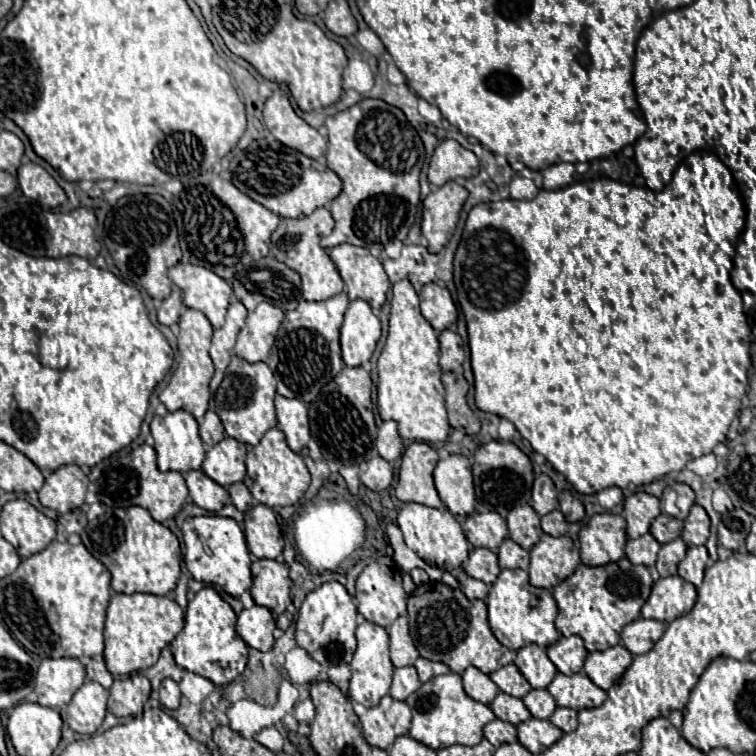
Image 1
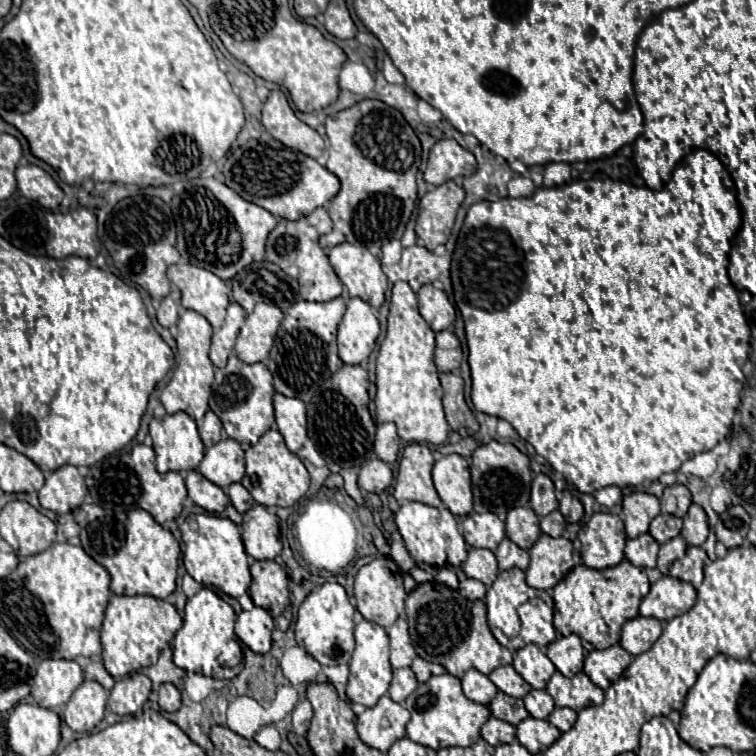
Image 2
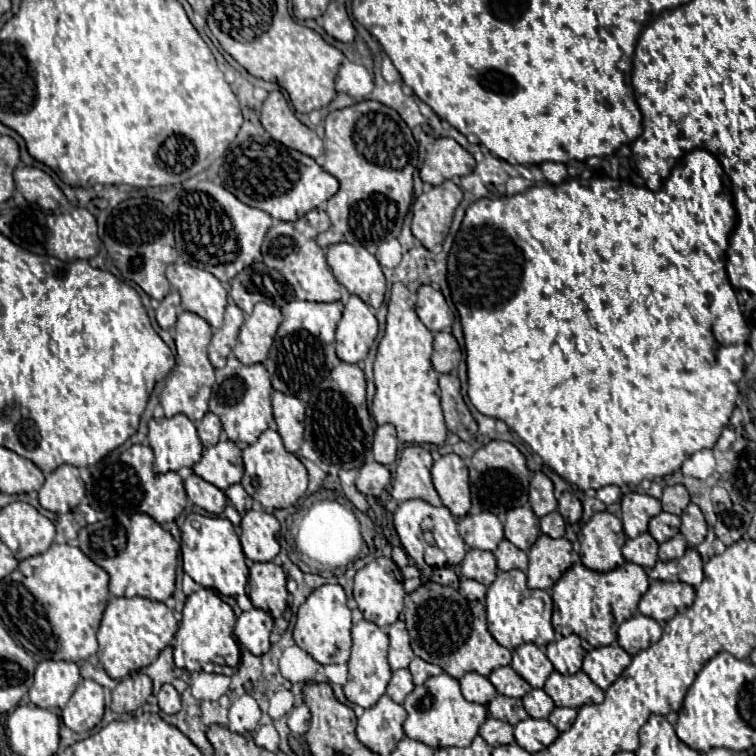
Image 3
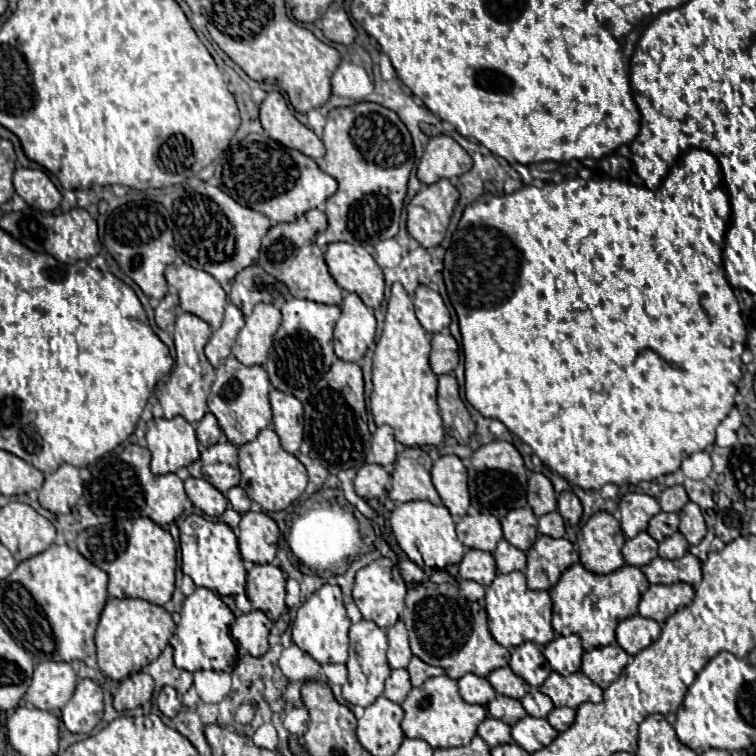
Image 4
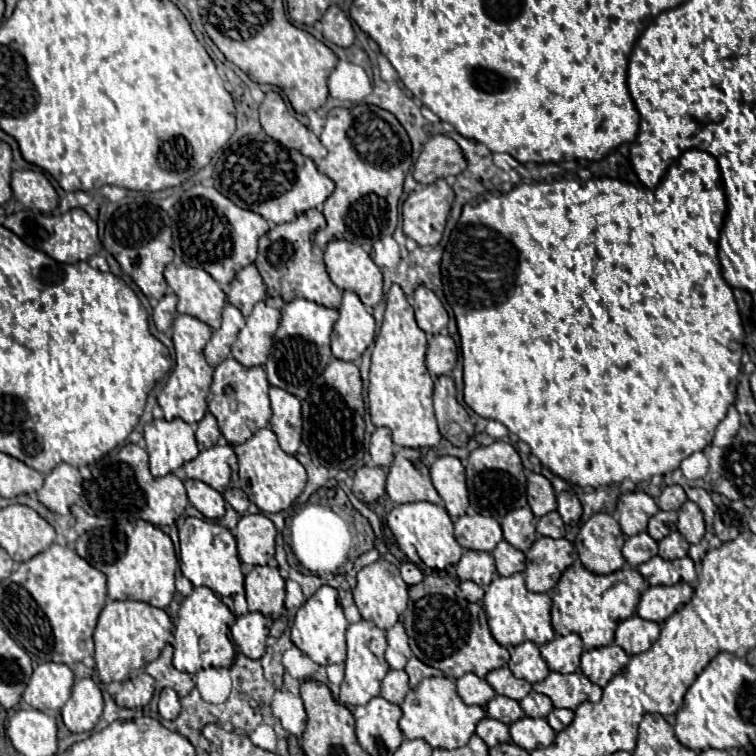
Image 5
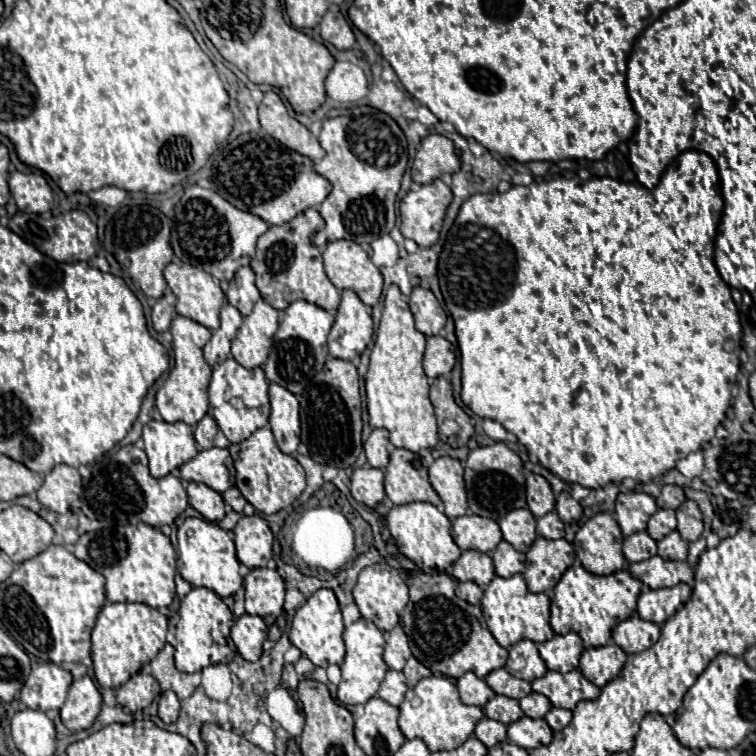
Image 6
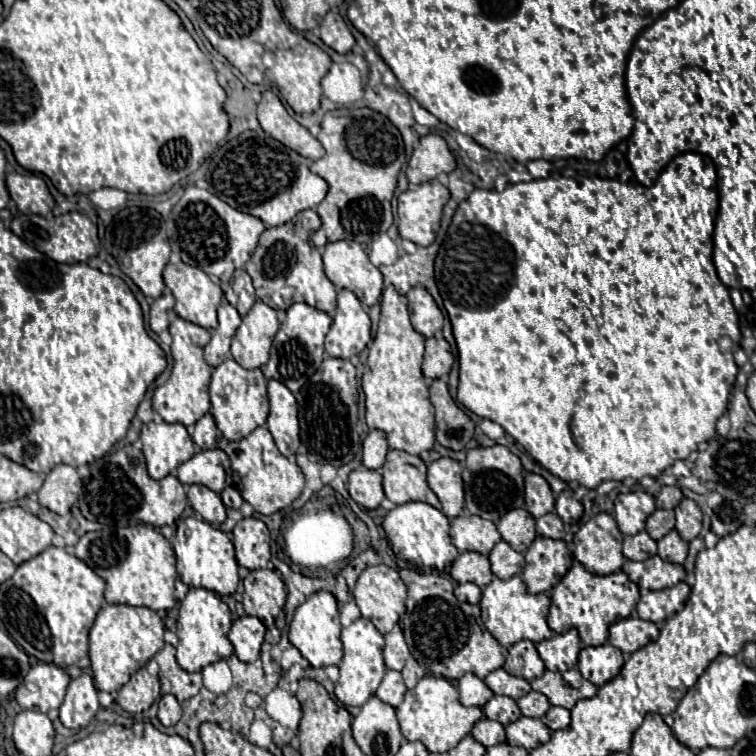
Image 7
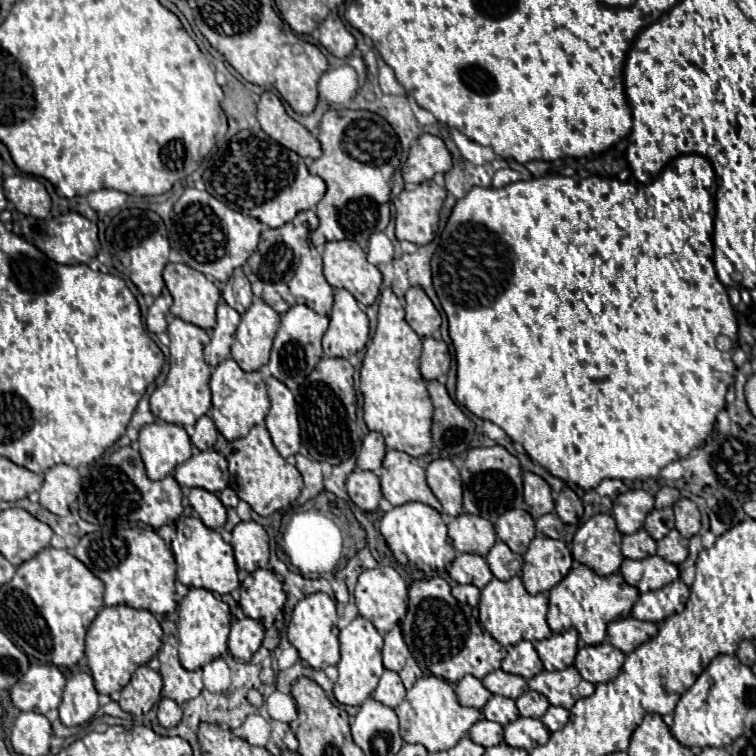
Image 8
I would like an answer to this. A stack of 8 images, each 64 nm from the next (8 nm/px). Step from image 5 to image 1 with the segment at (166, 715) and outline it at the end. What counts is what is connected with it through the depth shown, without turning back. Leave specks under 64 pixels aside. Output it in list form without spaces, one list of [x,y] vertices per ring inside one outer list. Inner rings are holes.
[[[170,678],[164,680],[162,686],[160,686],[160,704],[174,710],[174,708],[180,706],[180,698],[182,698],[182,694],[180,694],[178,684],[174,680],[170,680]]]

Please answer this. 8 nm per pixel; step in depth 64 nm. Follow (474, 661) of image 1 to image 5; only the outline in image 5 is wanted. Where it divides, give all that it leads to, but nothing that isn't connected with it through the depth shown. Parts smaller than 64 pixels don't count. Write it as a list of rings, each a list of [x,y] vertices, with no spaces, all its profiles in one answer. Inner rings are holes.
[[[438,574],[424,576],[420,584],[410,586],[408,608],[402,614],[410,648],[420,662],[442,670],[448,678],[460,678],[468,672],[484,678],[490,670],[506,666],[510,654],[492,638],[482,606],[458,600],[456,588],[456,580]]]

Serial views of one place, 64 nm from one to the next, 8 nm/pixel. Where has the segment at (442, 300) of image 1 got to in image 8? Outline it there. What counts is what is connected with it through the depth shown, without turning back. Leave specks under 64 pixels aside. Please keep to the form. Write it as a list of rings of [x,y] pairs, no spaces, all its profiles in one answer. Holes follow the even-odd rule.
[[[412,286],[406,292],[406,322],[420,336],[432,336],[434,330],[440,328],[440,312],[434,308],[430,298],[424,294],[420,286]]]

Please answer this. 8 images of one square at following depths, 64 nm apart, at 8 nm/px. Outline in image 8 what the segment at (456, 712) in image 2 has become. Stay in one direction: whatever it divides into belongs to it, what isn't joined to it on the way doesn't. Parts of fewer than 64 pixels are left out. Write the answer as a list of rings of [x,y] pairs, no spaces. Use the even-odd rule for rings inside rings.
[[[422,676],[406,692],[406,698],[396,708],[400,718],[400,736],[408,744],[422,744],[428,752],[442,752],[456,746],[456,742],[480,720],[480,710],[464,708],[458,704],[452,686],[436,676]]]

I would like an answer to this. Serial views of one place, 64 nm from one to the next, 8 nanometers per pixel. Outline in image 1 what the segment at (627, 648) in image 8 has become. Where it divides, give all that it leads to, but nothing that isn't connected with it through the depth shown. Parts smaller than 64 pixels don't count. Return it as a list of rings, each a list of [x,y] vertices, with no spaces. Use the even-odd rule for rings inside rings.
[[[638,618],[622,628],[622,646],[634,656],[652,650],[654,642],[664,634],[664,624],[658,620]]]

